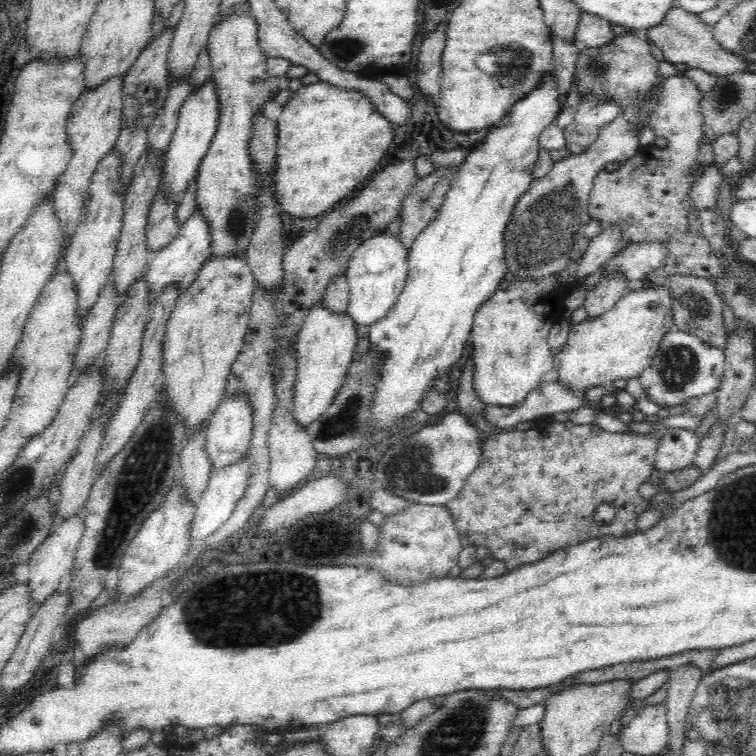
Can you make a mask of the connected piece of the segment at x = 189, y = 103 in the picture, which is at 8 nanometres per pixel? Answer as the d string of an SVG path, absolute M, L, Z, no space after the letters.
M208 81L203 87L190 94L179 108L170 145L161 158L160 175L156 193L170 203L170 207L178 206L178 198L188 190L192 178L195 177L200 160L209 149L216 124L218 124L218 103L214 98L212 83Z

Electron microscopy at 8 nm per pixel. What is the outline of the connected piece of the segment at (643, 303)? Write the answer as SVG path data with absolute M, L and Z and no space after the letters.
M656 284L628 291L602 316L593 321L582 321L570 330L568 341L559 353L559 380L570 390L581 393L587 387L609 385L617 379L639 376L653 364L662 340L675 329L673 288Z

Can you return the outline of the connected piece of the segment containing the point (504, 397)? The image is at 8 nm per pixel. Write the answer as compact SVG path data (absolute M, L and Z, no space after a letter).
M553 275L532 283L510 283L510 279L502 279L492 300L477 312L473 320L468 356L473 363L472 389L481 404L494 407L518 407L530 392L534 392L535 388L542 384L540 380L542 376L553 369L554 360L547 337L554 321L560 317L560 309L553 303L543 305L541 300L552 294L564 296L564 292L560 290L556 292L559 286Z

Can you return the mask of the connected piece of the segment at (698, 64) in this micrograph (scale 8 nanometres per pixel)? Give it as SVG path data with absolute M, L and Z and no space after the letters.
M674 6L658 20L658 24L652 24L650 28L642 31L643 37L656 46L664 55L664 60L676 63L685 63L688 68L701 68L717 74L726 76L734 74L738 70L748 70L745 62L736 56L722 50L714 39L712 39L712 25L702 22L698 15L686 12L683 8Z

